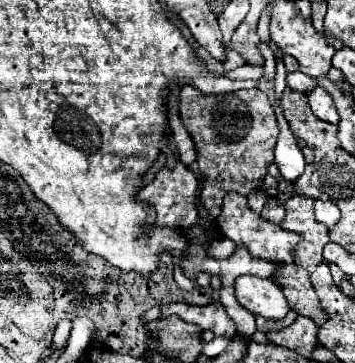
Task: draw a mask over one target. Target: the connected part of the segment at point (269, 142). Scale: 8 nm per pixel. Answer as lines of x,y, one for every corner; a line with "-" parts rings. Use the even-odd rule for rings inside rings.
184,85
180,89
180,119
186,127
188,135
192,137
196,151
198,151
198,167
204,177
204,187
200,201
204,209
210,213
212,219
220,215
222,201
228,193
240,193
248,197
254,189
258,189
268,173
268,165
274,163
274,147
280,135
278,121
274,117
274,109
270,105
270,99
260,89
240,89
226,95
202,95
190,85

